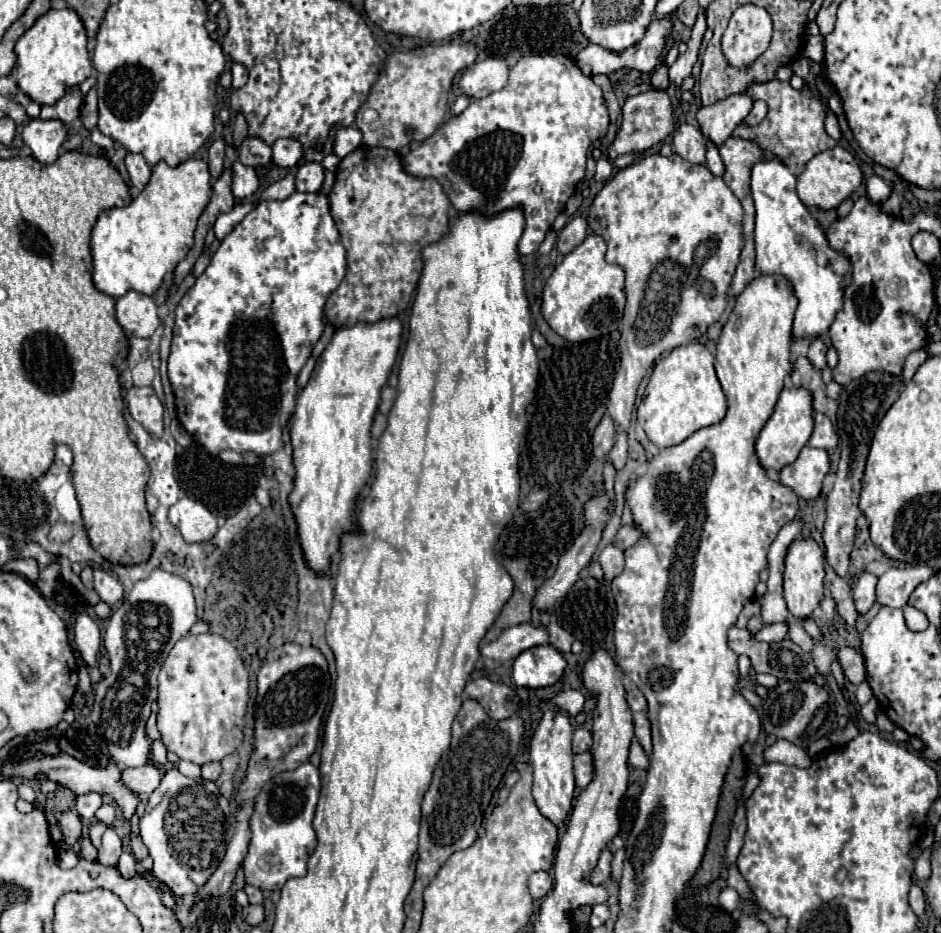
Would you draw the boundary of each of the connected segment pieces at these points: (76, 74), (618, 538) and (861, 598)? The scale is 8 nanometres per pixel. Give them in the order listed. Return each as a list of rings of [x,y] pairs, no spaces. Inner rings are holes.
[[[49,9],[35,25],[23,33],[15,45],[17,53],[17,85],[39,105],[57,103],[67,87],[75,87],[93,73],[87,53],[87,33],[83,19],[75,9]]]
[[[627,525],[627,527],[621,527],[621,529],[617,531],[613,545],[625,551],[627,547],[635,545],[635,543],[637,543],[637,539],[639,539],[639,531],[635,531],[635,525]]]
[[[863,573],[853,587],[853,603],[859,615],[865,615],[875,603],[875,585],[877,577],[871,573]]]

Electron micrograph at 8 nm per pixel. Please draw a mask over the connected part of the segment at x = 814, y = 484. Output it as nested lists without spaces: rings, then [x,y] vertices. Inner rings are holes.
[[[805,445],[799,453],[799,457],[785,465],[779,475],[781,483],[795,489],[799,497],[811,501],[821,493],[823,477],[829,471],[829,455],[823,449],[813,449]]]

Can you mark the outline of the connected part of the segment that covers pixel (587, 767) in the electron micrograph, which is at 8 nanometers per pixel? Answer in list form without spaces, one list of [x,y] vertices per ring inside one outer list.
[[[591,753],[575,755],[573,769],[575,769],[575,787],[577,789],[587,787],[587,783],[591,783]]]

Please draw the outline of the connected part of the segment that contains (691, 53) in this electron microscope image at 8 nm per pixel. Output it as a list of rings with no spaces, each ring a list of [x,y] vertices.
[[[699,13],[697,17],[697,23],[693,27],[693,35],[691,35],[691,41],[687,43],[687,51],[683,55],[677,57],[677,61],[669,67],[669,79],[675,83],[675,97],[677,101],[681,101],[681,85],[685,81],[685,77],[691,75],[691,69],[697,61],[697,51],[699,51],[699,45],[701,45],[701,39],[703,39],[703,33],[705,33],[707,25],[705,25],[705,15]]]

